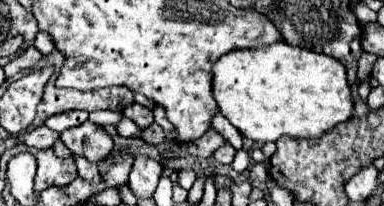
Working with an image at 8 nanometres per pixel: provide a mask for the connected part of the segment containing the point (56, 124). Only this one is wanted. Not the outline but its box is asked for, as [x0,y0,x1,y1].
[45,111,89,133]

